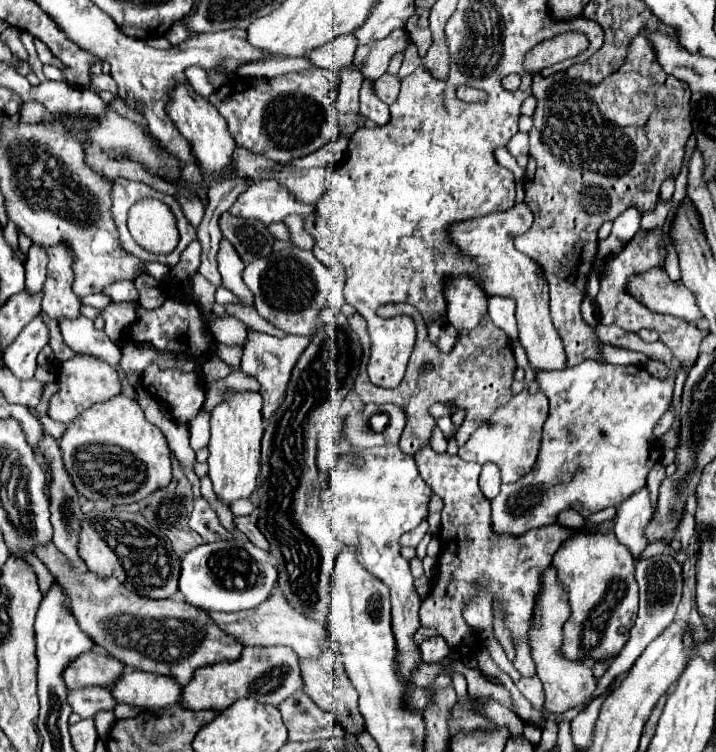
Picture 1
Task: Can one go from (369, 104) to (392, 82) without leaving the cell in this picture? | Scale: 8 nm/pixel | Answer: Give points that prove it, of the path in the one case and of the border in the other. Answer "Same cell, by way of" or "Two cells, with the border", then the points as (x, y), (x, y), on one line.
Two cells, with the border (373, 81), (375, 95), (382, 102), (385, 102), (389, 105)

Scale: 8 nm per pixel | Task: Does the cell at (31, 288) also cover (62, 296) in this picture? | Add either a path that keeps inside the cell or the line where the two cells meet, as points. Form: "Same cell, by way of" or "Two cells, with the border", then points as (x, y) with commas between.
Two cells, with the border (43, 247), (47, 254), (47, 272), (46, 281), (43, 287), (43, 293)

